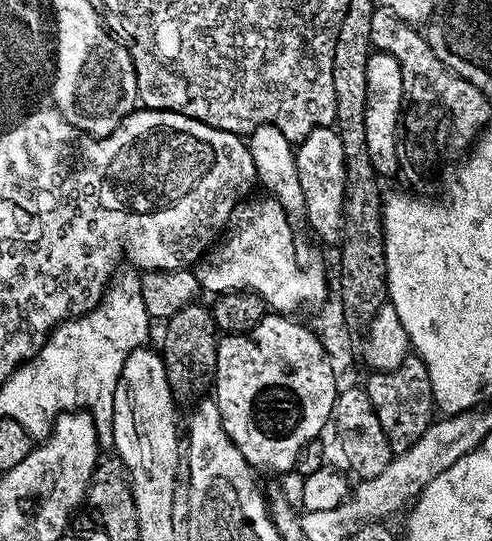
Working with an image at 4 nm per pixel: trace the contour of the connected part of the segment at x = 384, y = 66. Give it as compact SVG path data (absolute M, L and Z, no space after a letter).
M371 52L368 59L368 99L366 100L366 110L364 111L364 139L368 139L368 159L372 159L372 167L379 178L390 177L400 169L400 122L402 120L402 96L404 95L404 79L400 75L400 63L392 55L387 53Z

